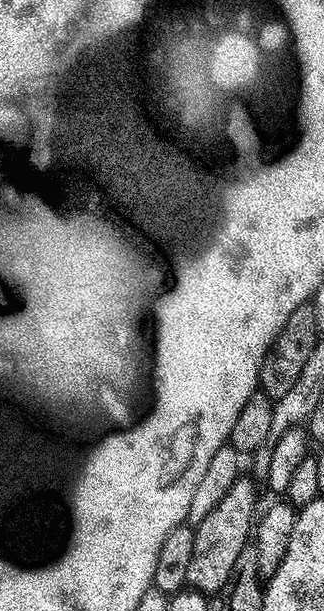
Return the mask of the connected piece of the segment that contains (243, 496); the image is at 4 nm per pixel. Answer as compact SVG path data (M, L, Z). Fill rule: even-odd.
M246 475L239 477L232 491L228 491L228 495L224 495L218 506L205 517L204 523L200 523L194 529L192 560L186 580L189 588L197 589L198 592L207 595L219 593L228 583L240 551L244 551L244 547L251 540L252 526L255 524L259 505L258 493L248 477Z

